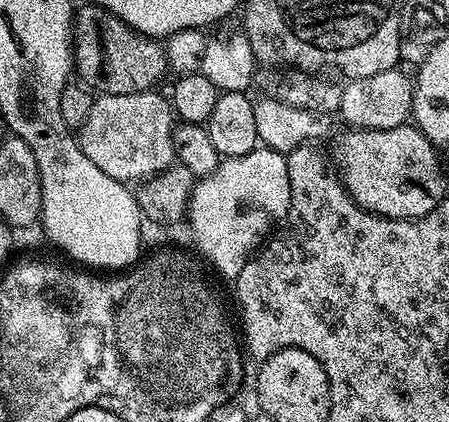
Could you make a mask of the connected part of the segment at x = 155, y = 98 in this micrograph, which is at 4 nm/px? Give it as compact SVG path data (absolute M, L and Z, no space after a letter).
M159 91L133 95L105 93L95 97L85 123L78 130L77 140L81 151L85 151L105 175L124 183L142 183L176 164L176 124L170 100Z

